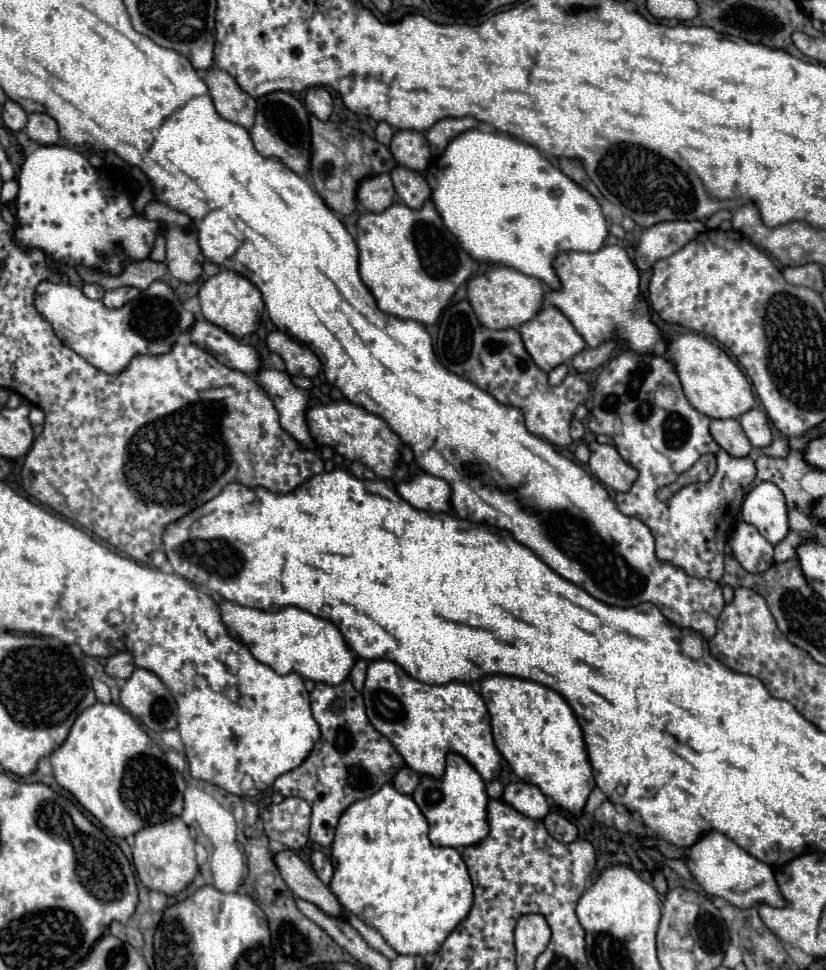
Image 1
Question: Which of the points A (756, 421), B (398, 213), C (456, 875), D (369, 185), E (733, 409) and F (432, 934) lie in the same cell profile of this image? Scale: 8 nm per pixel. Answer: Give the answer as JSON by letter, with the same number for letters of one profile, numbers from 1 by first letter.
{"A":1,"B":2,"C":3,"D":4,"E":5,"F":3}

